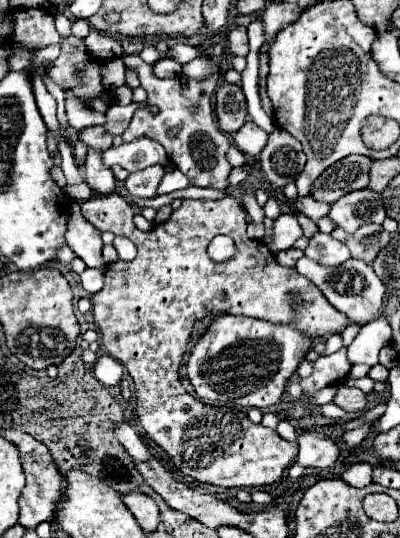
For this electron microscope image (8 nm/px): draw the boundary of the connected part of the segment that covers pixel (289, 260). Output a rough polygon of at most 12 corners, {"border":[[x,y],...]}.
{"border":[[280,250],[274,254],[280,266],[294,266],[304,252]]}

